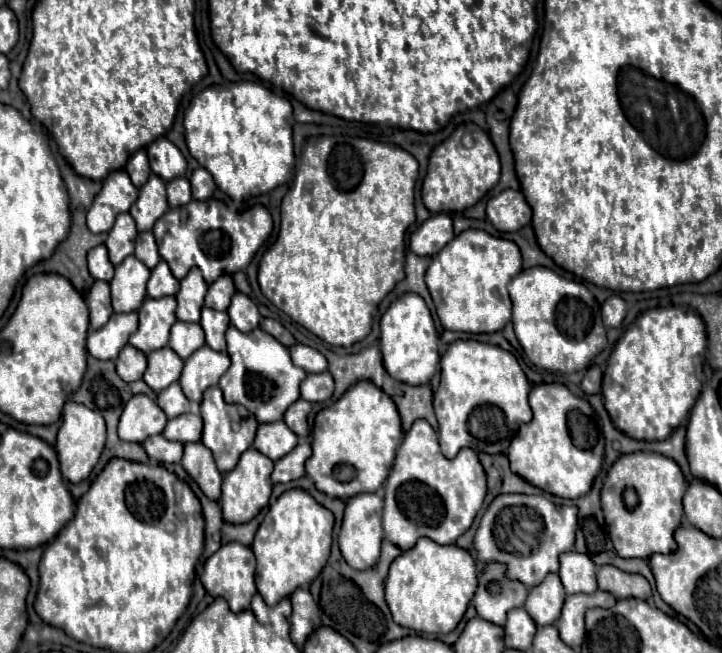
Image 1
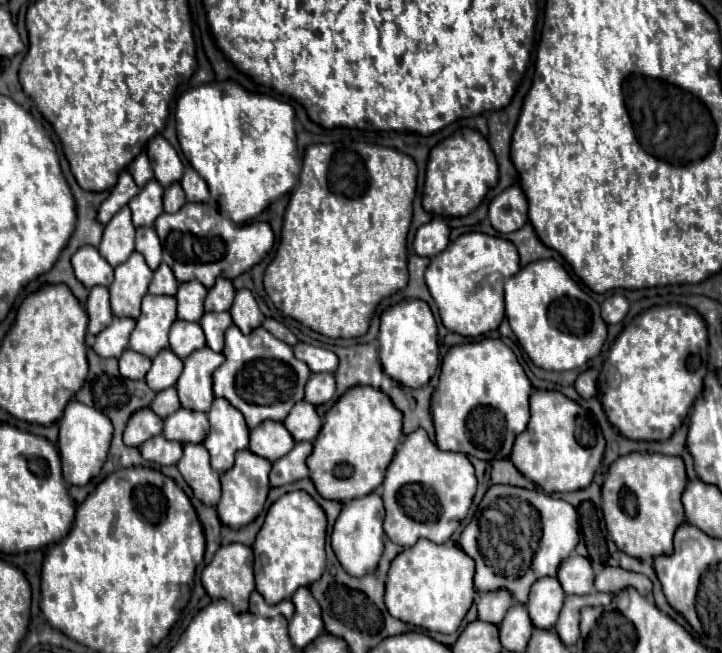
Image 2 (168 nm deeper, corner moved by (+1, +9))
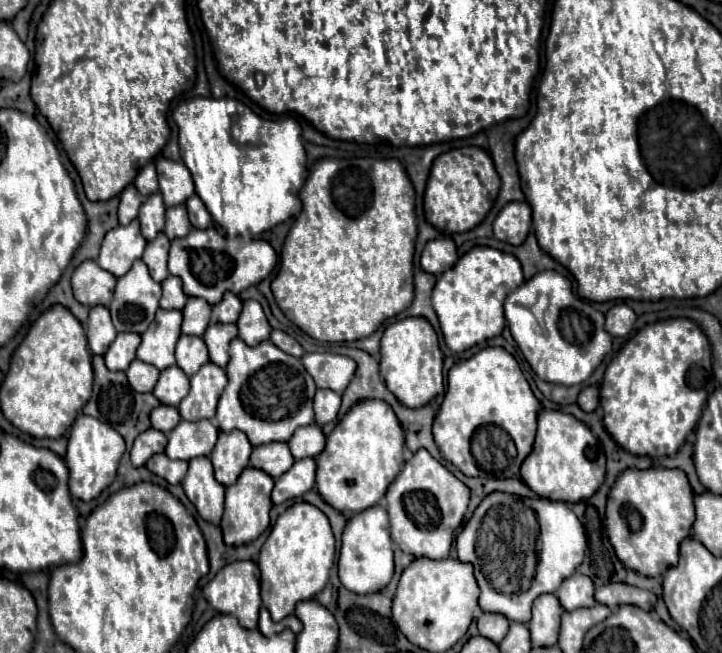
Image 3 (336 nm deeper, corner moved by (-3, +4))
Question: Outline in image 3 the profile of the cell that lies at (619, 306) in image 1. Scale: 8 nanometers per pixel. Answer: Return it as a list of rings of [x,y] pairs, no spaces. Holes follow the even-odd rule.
[[[614,304],[606,314],[604,330],[610,336],[626,336],[636,322],[636,314],[626,304]]]

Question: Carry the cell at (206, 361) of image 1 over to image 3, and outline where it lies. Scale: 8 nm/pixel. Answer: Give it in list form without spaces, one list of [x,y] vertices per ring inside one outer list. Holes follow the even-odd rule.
[[[212,362],[204,364],[190,378],[190,392],[178,406],[180,416],[188,422],[196,422],[204,418],[214,420],[216,404],[224,386],[226,386],[226,372]]]

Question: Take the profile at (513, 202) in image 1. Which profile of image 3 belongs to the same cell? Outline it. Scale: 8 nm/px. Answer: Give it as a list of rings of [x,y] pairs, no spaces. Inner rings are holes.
[[[510,202],[506,204],[494,220],[494,236],[512,246],[520,246],[532,224],[532,210],[528,202]]]

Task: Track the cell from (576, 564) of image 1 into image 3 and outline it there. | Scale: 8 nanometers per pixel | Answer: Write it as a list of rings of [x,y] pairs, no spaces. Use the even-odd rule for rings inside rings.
[[[572,574],[556,592],[564,610],[572,612],[578,608],[590,608],[596,604],[594,600],[594,584],[584,574]]]

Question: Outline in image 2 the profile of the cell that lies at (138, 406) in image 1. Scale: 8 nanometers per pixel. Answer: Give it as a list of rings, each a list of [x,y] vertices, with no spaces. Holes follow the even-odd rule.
[[[140,407],[136,409],[124,429],[124,443],[138,447],[144,443],[144,439],[150,439],[152,435],[162,433],[162,419],[150,409],[150,407]]]

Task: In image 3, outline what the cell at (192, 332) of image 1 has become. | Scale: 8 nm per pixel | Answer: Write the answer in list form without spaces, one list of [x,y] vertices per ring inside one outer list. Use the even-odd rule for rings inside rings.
[[[180,336],[176,344],[176,364],[186,376],[194,376],[200,366],[208,362],[208,350],[202,338],[198,336]]]

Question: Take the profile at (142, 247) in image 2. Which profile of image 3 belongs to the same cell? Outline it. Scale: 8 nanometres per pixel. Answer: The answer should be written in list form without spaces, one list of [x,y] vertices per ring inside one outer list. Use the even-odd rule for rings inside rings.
[[[160,232],[160,236],[156,236],[156,240],[148,242],[148,246],[144,250],[142,262],[148,266],[150,276],[156,282],[162,282],[168,278],[168,268],[166,268],[168,250],[170,250],[170,240],[164,236],[164,232]]]

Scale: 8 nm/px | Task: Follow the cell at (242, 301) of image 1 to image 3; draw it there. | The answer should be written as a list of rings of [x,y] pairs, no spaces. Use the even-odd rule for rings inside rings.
[[[246,300],[242,314],[236,322],[238,326],[238,338],[242,338],[248,346],[256,346],[264,340],[268,340],[270,336],[270,324],[264,316],[262,306],[256,300]]]

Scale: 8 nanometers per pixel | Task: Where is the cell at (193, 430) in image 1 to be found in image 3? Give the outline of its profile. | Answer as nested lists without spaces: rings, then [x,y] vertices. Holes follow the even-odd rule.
[[[182,420],[170,434],[166,456],[172,460],[192,460],[196,456],[210,456],[216,446],[218,428],[210,420],[186,422]]]

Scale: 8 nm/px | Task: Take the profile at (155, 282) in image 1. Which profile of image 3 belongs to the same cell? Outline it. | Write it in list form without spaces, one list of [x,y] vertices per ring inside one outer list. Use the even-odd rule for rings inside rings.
[[[168,276],[162,282],[160,308],[164,308],[164,310],[182,310],[186,300],[188,300],[188,296],[184,296],[184,292],[182,292],[182,280],[176,278],[176,276]]]

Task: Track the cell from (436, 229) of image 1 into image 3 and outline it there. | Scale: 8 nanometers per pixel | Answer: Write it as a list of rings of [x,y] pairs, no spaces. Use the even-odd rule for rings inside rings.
[[[440,236],[436,240],[430,240],[422,252],[422,270],[434,276],[440,276],[442,272],[450,270],[458,260],[456,246],[450,236]]]

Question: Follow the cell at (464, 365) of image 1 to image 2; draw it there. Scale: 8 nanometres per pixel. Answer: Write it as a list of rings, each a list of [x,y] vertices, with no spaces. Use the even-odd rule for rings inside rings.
[[[482,339],[450,347],[442,359],[440,381],[432,395],[436,445],[442,451],[460,451],[484,461],[508,459],[516,435],[528,425],[530,393],[530,379],[512,349],[500,339]],[[474,429],[478,429],[478,435],[470,433]]]

